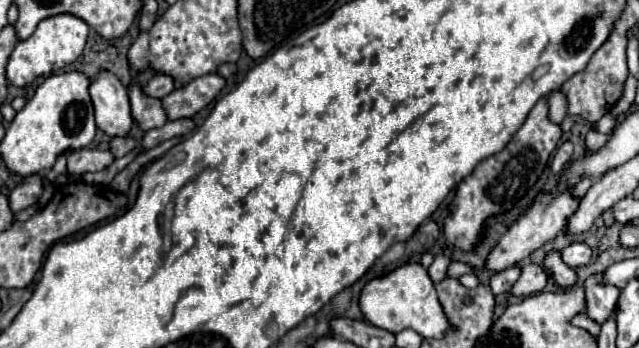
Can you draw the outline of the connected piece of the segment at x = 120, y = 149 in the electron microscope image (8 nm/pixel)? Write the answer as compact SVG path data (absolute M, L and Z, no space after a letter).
M125 136L125 138L113 138L111 140L111 152L115 154L115 158L123 158L133 148L135 148L135 140L129 138L129 136Z

